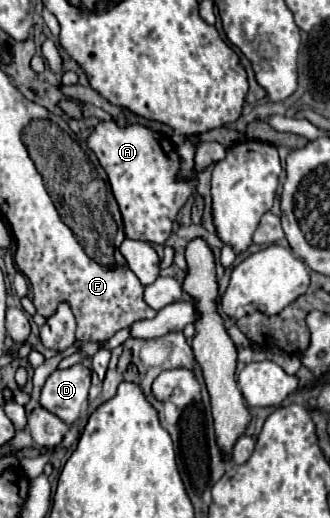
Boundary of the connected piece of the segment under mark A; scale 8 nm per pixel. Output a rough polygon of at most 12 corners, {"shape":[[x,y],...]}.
{"shape":[[97,124],[125,236],[165,244],[197,186],[177,182],[171,138]]}

